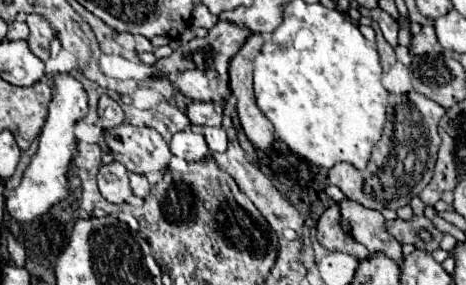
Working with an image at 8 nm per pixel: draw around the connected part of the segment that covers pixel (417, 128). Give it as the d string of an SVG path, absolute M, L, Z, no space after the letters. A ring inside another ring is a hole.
M411 91L407 95L389 95L387 121L379 143L375 145L371 159L363 171L355 169L351 163L335 163L329 169L329 183L337 185L347 199L375 211L393 209L409 205L409 201L421 193L421 189L431 181L433 165L437 159L437 149L441 137L437 133L437 123L445 109L435 101Z

